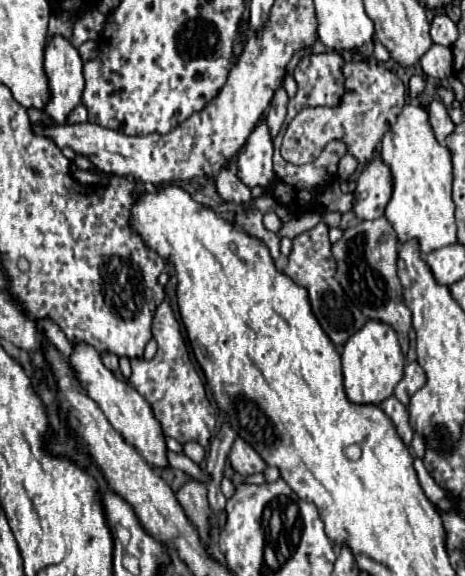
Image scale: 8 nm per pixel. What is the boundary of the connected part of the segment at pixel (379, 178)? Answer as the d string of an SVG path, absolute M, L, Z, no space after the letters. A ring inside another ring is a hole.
M381 158L371 160L363 168L363 172L357 180L357 188L355 188L353 210L355 210L357 218L375 220L379 216L383 216L385 206L391 200L391 194L393 194L391 168Z

